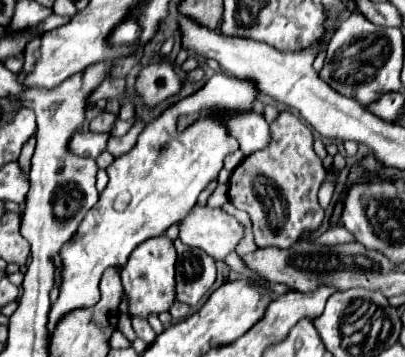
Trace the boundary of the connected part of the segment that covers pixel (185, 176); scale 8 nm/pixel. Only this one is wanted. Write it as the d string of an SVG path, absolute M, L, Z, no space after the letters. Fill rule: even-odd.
M217 72L193 96L167 108L155 122L147 124L137 138L131 152L113 160L107 168L109 184L99 194L99 202L91 208L79 224L73 240L63 244L61 256L61 282L59 298L51 304L49 332L53 334L57 322L77 310L89 308L99 302L99 280L107 268L117 268L127 262L129 254L147 238L161 236L171 224L177 224L197 202L201 190L219 174L223 158L235 152L237 140L231 138L225 126L213 118L199 118L183 132L175 130L177 116L201 112L213 106L231 110L249 110L257 96L257 88L249 80L237 80L229 74ZM161 146L165 146L161 150Z

